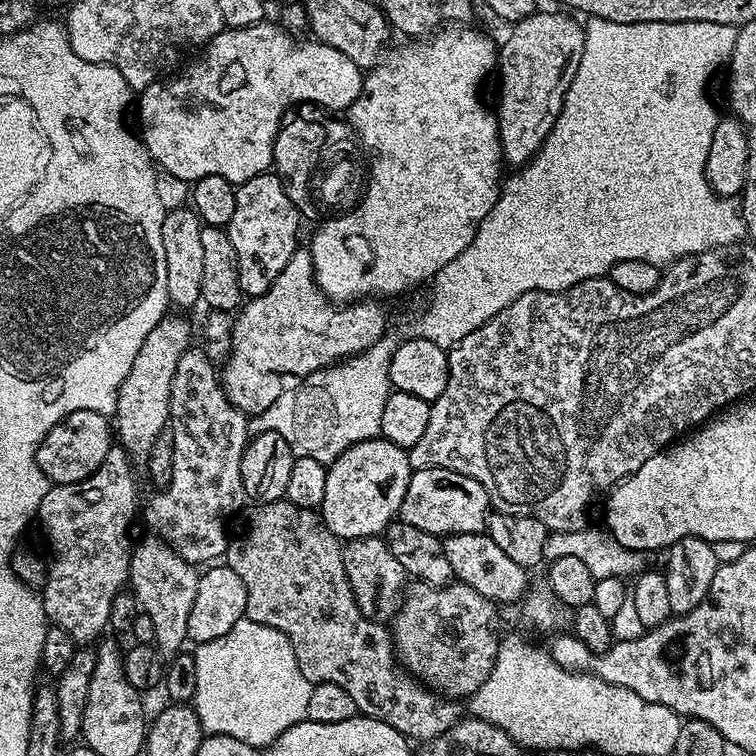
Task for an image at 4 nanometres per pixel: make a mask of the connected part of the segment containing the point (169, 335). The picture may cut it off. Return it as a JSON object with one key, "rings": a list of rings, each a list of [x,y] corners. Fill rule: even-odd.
{"rings":[[[166,314],[146,334],[146,342],[138,349],[138,358],[134,358],[134,366],[130,366],[130,374],[126,374],[126,382],[118,390],[118,402],[114,413],[114,436],[119,447],[125,448],[133,458],[147,457],[154,446],[155,439],[169,427],[168,411],[170,410],[170,394],[174,382],[174,370],[178,370],[178,358],[193,343],[192,328],[188,325],[187,315]]]}

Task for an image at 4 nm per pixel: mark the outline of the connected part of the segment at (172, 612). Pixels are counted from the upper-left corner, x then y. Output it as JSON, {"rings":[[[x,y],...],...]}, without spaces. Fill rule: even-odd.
{"rings":[[[151,534],[132,549],[128,567],[128,584],[139,611],[150,614],[154,622],[154,644],[161,657],[171,658],[185,647],[188,640],[188,622],[194,598],[198,595],[200,572],[187,564],[176,549],[159,535]]]}

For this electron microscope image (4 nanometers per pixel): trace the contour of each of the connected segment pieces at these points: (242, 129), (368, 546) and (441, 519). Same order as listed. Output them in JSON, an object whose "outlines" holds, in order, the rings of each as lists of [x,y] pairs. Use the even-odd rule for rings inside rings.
{"outlines":[[[[276,22],[268,23],[225,28],[208,41],[199,53],[201,56],[189,66],[185,80],[157,78],[139,93],[138,132],[149,156],[163,171],[187,182],[218,174],[218,178],[226,178],[226,182],[242,185],[271,169],[274,138],[285,115],[283,112],[291,104],[299,100],[313,100],[324,108],[347,110],[360,96],[364,89],[365,73],[357,64],[350,62],[342,50],[334,50],[334,46],[326,46],[315,38],[296,44],[297,37],[287,28]]],[[[383,535],[363,536],[347,541],[343,549],[346,578],[362,614],[377,622],[391,621],[406,595],[406,573],[402,562],[394,558],[387,539]]],[[[417,468],[406,486],[406,498],[398,513],[405,524],[413,524],[430,534],[439,536],[456,536],[463,532],[485,531],[489,519],[488,500],[490,494],[474,478],[458,474],[458,470],[449,468]]]]}

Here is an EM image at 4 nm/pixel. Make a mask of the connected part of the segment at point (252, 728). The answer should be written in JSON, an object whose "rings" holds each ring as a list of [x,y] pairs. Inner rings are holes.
{"rings":[[[242,619],[222,638],[214,638],[194,648],[194,694],[191,703],[196,709],[205,733],[215,736],[238,738],[255,748],[272,744],[290,726],[306,717],[313,684],[302,674],[298,658],[294,658],[294,646],[278,630],[250,619]]]}

